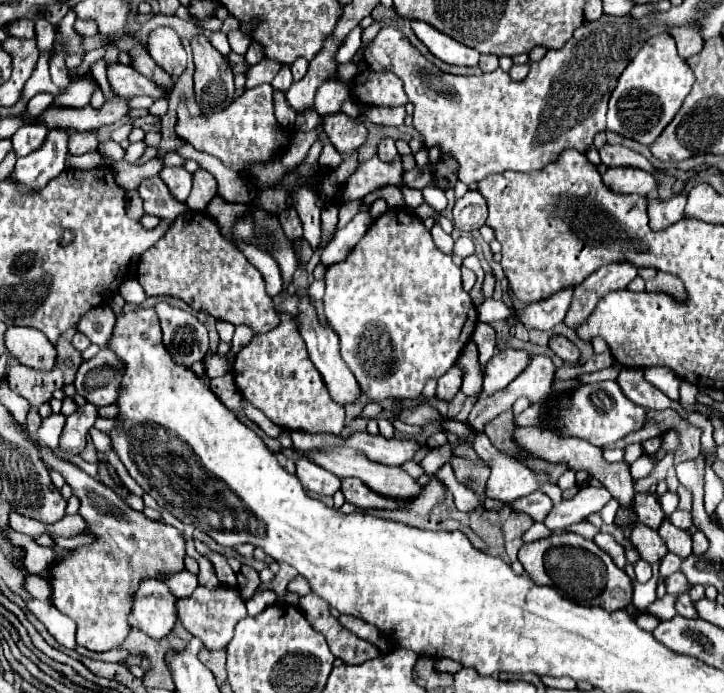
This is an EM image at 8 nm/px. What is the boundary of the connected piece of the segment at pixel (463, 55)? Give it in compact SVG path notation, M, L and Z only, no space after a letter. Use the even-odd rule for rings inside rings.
M412 21L412 29L416 33L416 37L444 63L450 65L478 65L480 53L468 47L462 47L460 43L454 43L454 39L442 35L440 31L436 31L434 27L430 27L428 23L422 21Z

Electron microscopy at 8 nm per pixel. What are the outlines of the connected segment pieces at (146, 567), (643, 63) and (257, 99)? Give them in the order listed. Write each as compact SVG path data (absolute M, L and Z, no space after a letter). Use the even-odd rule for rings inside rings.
M40 445L40 457L44 461L44 465L48 469L58 471L66 485L72 487L72 495L80 499L80 509L78 515L86 521L86 529L84 533L94 537L92 545L84 545L84 547L76 547L72 551L72 555L62 557L62 559L54 559L50 565L50 603L64 613L66 617L70 617L76 623L76 645L82 645L90 651L102 653L102 651L110 651L114 647L120 647L130 631L130 623L128 623L128 615L132 611L132 597L138 591L140 581L144 579L158 579L162 581L168 575L180 573L182 571L182 559L184 559L184 539L182 533L166 523L160 521L150 521L144 517L144 513L134 511L120 495L116 495L110 487L106 487L104 483L100 483L98 479L90 477L88 473L84 473L80 467L76 467L74 463L60 459L52 449L48 449L46 445Z
M668 33L654 35L618 77L618 85L608 103L608 131L650 147L674 119L694 81L696 77L686 59L678 55L674 37Z
M268 83L258 85L254 89L244 91L234 103L218 113L190 117L185 100L178 105L178 125L176 133L186 143L194 145L198 151L206 151L214 157L218 157L226 167L246 173L250 171L254 161L270 161L288 145L288 133L276 123L274 117L274 105L272 105L272 87Z

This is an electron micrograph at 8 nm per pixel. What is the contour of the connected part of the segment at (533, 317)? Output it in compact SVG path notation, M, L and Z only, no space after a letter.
M566 287L566 291L558 291L558 295L552 295L550 299L544 299L542 303L532 303L532 305L526 305L524 309L514 309L514 319L518 317L518 321L528 331L530 329L538 329L538 331L552 329L564 319L570 307L572 291L574 291L572 287Z

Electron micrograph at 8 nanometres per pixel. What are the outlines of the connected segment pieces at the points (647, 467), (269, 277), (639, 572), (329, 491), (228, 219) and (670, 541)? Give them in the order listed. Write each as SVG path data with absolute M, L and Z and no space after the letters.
M642 455L638 461L634 461L634 463L630 465L630 475L632 475L632 479L638 481L638 479L646 477L646 475L652 471L654 465L656 465L654 455Z
M238 245L238 249L246 255L246 259L250 259L250 263L254 263L254 267L258 267L258 271L262 273L264 281L266 281L266 291L270 297L276 297L282 293L282 273L280 267L276 263L274 257L270 257L268 253L254 249L252 245Z
M640 559L640 561L636 563L636 567L634 567L634 573L636 573L636 581L646 583L646 581L653 576L652 566L650 563L646 563L646 561Z
M296 459L296 475L306 491L318 495L334 495L340 487L340 479L334 473L310 463L308 459Z
M214 197L210 201L210 205L206 207L206 213L218 223L218 227L226 239L230 239L230 229L236 223L236 217L242 215L244 211L246 211L246 205L232 205L232 203L222 201L220 197Z
M664 519L664 521L662 521L658 533L660 533L660 537L664 539L668 551L672 551L672 553L676 553L676 555L680 555L680 557L686 557L686 555L692 553L690 533L676 529L676 527L670 523L670 519Z

